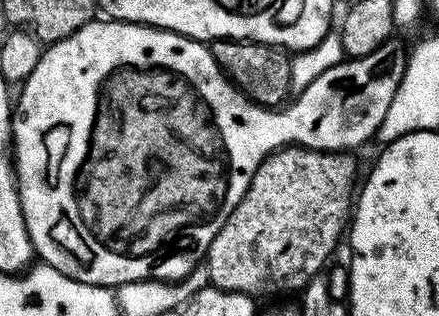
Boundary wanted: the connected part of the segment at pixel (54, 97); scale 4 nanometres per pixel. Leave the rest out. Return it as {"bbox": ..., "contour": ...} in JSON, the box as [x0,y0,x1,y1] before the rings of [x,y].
{"bbox":[17,19,400,287],"contour":[[[92,19],[54,44],[51,57],[40,56],[32,73],[26,77],[27,90],[20,95],[19,101],[17,97],[17,188],[19,207],[27,223],[27,233],[31,236],[32,250],[42,264],[52,265],[57,272],[86,285],[118,287],[131,281],[154,279],[168,282],[170,279],[182,278],[191,272],[196,264],[195,253],[206,254],[211,240],[218,235],[219,228],[227,222],[227,217],[245,195],[251,176],[259,170],[259,165],[265,158],[284,147],[319,149],[323,153],[352,151],[351,149],[357,148],[362,141],[369,137],[374,138],[378,134],[381,119],[385,119],[385,111],[389,111],[389,103],[393,101],[393,95],[399,86],[400,66],[395,66],[394,55],[387,53],[386,48],[382,48],[364,57],[343,59],[340,65],[331,65],[328,69],[321,70],[300,91],[295,102],[292,100],[279,108],[264,107],[256,105],[228,81],[204,42],[193,41],[190,37],[169,33],[165,29],[149,25],[137,25],[114,19],[102,20]]]}

